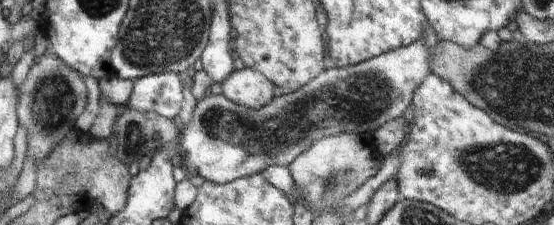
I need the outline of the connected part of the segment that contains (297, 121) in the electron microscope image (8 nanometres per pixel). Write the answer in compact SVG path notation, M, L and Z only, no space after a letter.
M419 39L410 45L392 49L350 67L336 66L325 69L298 90L272 97L273 101L258 110L235 104L223 94L204 96L203 99L196 101L192 117L182 131L185 147L180 145L180 154L186 172L189 176L200 175L214 185L226 185L241 177L262 173L266 167L274 165L289 167L299 155L308 151L308 147L314 141L320 141L324 137L342 134L361 135L402 117L414 101L415 91L419 89L424 79L432 74L431 65L434 59L432 46L433 43L428 39Z

